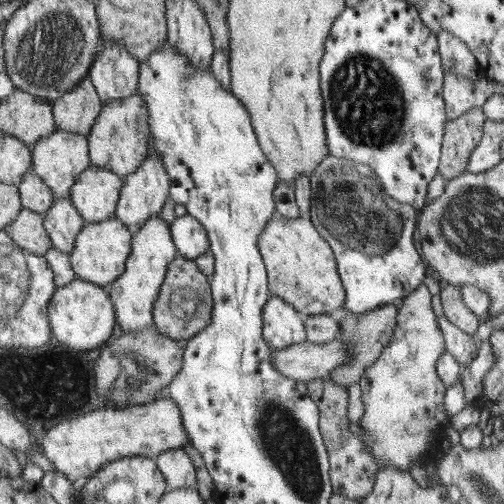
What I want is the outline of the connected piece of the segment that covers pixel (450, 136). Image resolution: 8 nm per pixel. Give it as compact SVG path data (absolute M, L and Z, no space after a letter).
M472 107L445 124L444 142L441 143L440 167L437 172L445 178L445 183L465 173L469 156L483 135L487 117L480 107Z

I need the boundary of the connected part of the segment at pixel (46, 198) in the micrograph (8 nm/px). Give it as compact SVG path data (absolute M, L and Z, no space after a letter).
M32 170L25 173L18 185L22 205L33 212L46 213L56 202L53 189Z

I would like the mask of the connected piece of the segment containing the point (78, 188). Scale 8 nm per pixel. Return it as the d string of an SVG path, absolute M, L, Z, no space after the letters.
M92 165L79 175L77 183L71 187L71 196L69 197L86 222L96 223L115 216L123 187L124 178L117 173Z

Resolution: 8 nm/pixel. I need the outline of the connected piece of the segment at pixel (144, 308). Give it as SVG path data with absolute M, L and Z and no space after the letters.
M159 214L149 217L147 223L134 233L132 249L133 252L126 264L126 271L108 287L111 298L116 304L118 333L142 332L145 327L155 326L155 301L159 297L161 287L165 284L169 263L179 256L179 249L173 241L171 224Z

